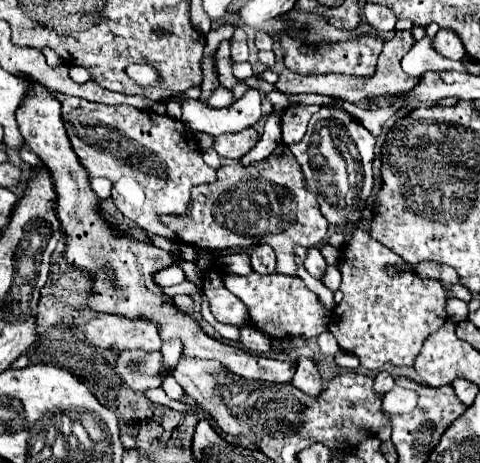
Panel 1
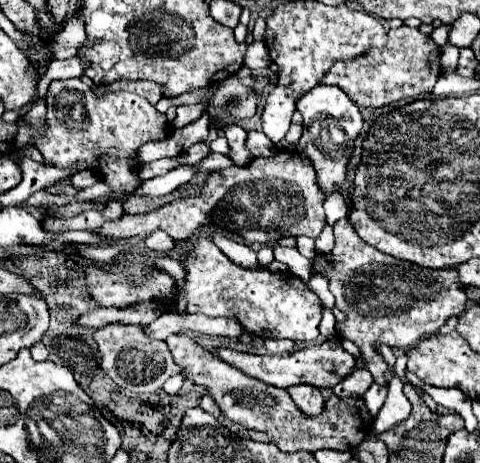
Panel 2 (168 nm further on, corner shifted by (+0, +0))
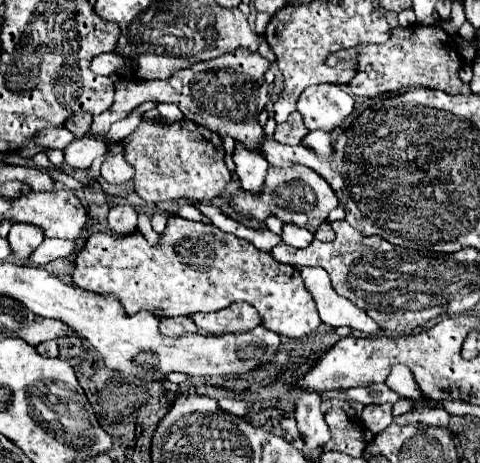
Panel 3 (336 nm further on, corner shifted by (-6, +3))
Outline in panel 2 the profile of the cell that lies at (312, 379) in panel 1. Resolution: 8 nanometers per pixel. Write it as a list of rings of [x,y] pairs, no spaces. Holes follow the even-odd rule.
[[[295,384],[291,388],[287,388],[291,392],[291,398],[297,402],[297,406],[301,408],[301,412],[305,412],[307,416],[317,416],[323,408],[323,396],[321,390],[309,386],[309,384]]]

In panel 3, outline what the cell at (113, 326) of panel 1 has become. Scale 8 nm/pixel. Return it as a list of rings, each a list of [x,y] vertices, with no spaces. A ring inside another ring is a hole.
[[[233,303],[221,311],[213,313],[197,313],[191,315],[199,331],[219,335],[219,333],[233,333],[233,331],[251,331],[263,325],[261,315],[249,303]]]

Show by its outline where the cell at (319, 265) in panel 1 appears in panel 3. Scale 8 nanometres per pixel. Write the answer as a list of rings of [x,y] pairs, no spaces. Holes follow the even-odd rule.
[[[285,223],[283,225],[283,231],[281,231],[281,241],[285,245],[291,245],[291,247],[307,247],[313,239],[313,233],[309,233],[307,229],[301,229],[297,225],[291,225],[291,223]]]

